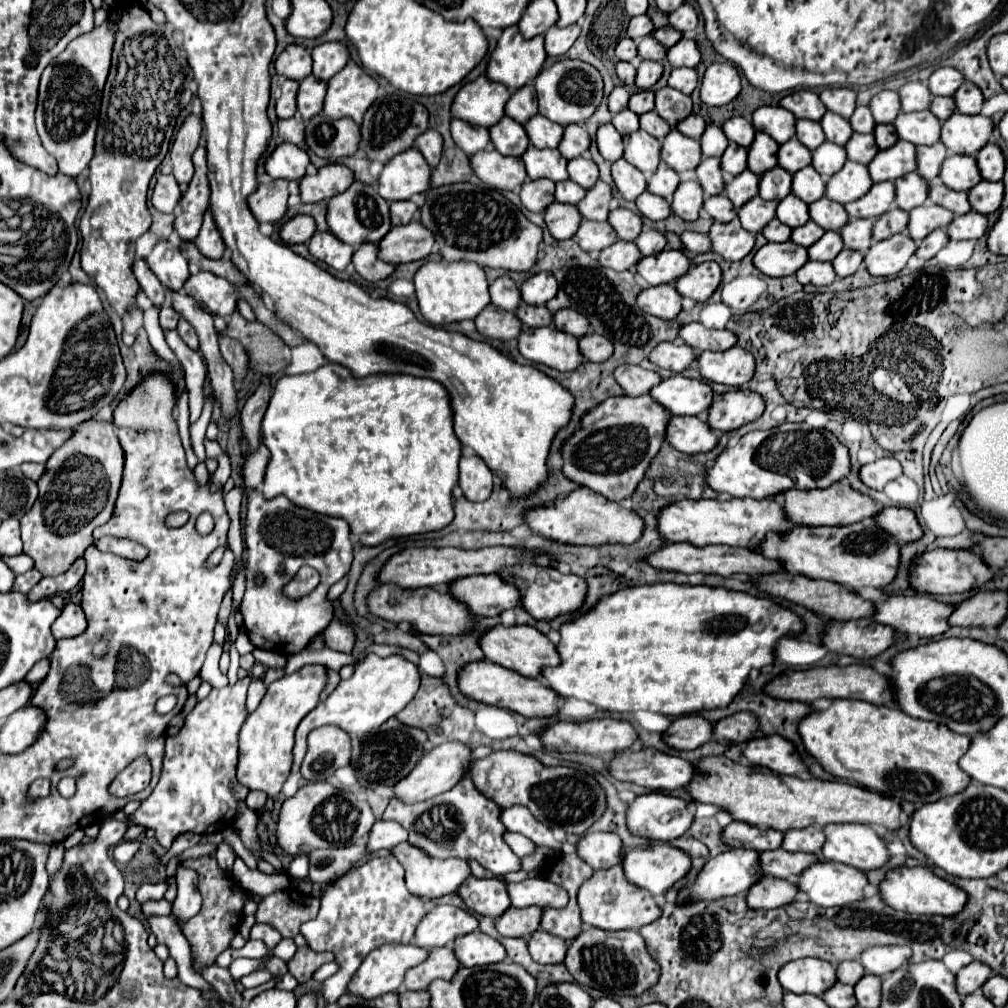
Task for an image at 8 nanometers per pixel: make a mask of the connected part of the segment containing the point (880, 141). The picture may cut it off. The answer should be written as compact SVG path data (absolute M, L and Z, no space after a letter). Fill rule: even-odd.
M879 124L879 126L875 126L873 136L875 136L875 142L877 142L879 150L889 148L889 146L893 146L897 142L897 134L895 134L893 124Z

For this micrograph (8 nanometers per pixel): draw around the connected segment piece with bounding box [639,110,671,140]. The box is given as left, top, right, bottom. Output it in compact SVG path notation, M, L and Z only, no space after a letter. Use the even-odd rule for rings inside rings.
M655 110L641 114L639 122L641 122L641 128L645 132L649 132L651 136L655 136L657 140L663 140L667 136L667 132L671 130L671 126L667 126L667 122L663 122L663 118L659 118L659 114L655 114Z

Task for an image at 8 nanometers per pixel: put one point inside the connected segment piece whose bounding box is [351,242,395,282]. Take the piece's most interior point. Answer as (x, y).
(365, 261)

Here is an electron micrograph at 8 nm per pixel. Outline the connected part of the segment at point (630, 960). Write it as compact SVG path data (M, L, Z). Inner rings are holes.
M583 926L581 934L569 942L563 964L579 984L597 988L607 996L639 996L653 986L659 976L659 966L649 958L645 940L637 930L625 930L621 932L621 938L613 938L611 932L595 926Z

